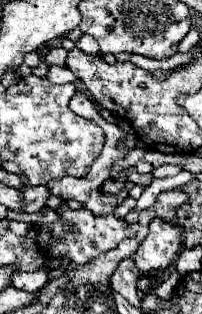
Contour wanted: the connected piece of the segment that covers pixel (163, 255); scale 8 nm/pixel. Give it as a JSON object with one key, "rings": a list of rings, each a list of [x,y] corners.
{"rings":[[[152,219],[150,231],[134,255],[134,263],[142,273],[168,269],[170,263],[178,257],[180,247],[182,247],[180,227],[172,221]]]}

